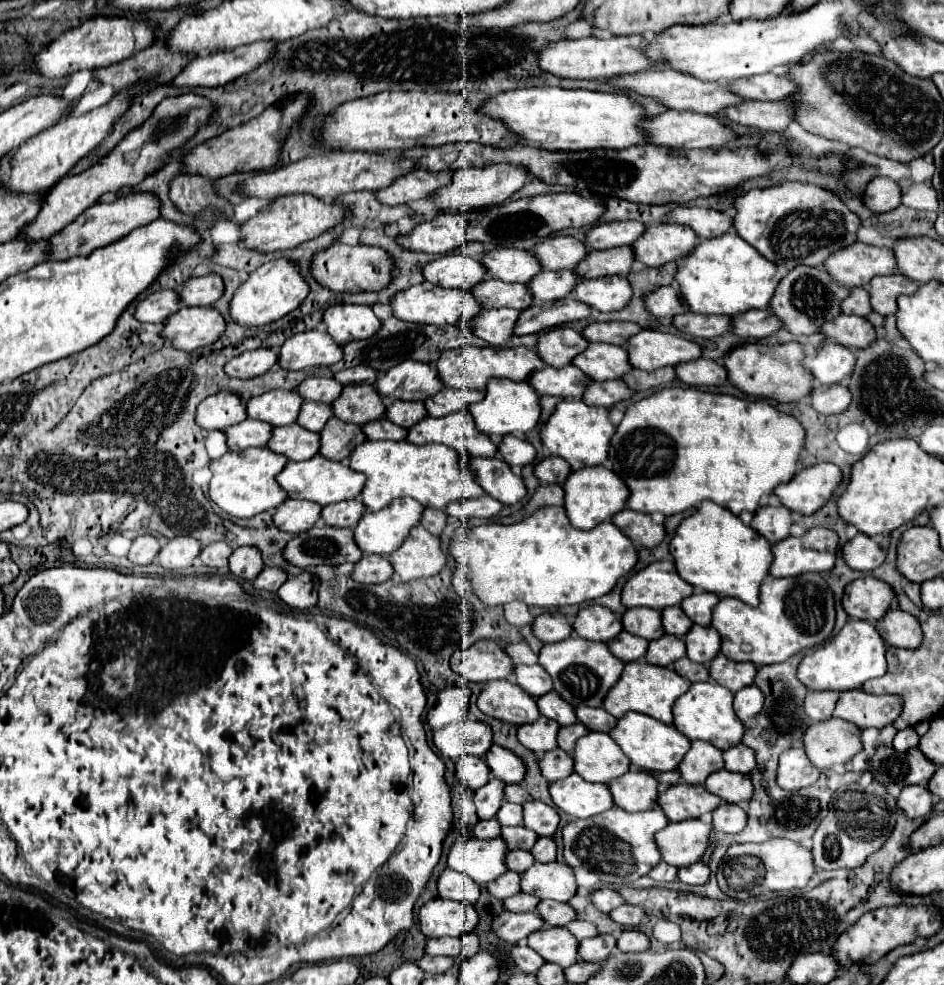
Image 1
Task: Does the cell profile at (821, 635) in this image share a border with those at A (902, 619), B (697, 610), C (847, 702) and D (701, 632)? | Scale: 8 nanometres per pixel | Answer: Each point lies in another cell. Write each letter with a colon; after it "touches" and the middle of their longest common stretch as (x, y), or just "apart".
A: apart
B: touches (712, 610)
C: apart
D: touches (718, 636)

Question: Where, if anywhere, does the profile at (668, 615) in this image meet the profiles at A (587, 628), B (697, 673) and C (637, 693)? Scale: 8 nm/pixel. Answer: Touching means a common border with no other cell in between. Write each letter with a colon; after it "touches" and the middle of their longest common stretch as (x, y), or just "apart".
A: apart
B: apart
C: apart

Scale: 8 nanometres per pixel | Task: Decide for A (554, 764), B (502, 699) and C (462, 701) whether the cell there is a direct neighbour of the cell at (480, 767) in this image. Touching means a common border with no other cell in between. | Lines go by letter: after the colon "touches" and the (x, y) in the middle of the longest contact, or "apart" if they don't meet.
A: apart
B: apart
C: apart

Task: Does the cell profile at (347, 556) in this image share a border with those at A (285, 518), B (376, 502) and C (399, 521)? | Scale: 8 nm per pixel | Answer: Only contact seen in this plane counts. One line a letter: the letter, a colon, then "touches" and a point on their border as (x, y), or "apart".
A: touches (308, 528)
B: apart
C: touches (356, 542)

